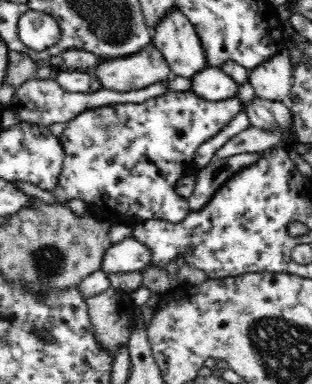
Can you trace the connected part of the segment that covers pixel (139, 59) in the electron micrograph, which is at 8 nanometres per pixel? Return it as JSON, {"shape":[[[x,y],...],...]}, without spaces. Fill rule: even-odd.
{"shape":[[[153,43],[148,44],[142,51],[130,56],[106,59],[103,63],[98,64],[96,68],[90,70],[90,72],[92,73],[92,78],[100,80],[101,88],[118,92],[144,89],[154,85],[154,83],[167,81],[172,76],[170,64],[168,64],[162,52]]]}

